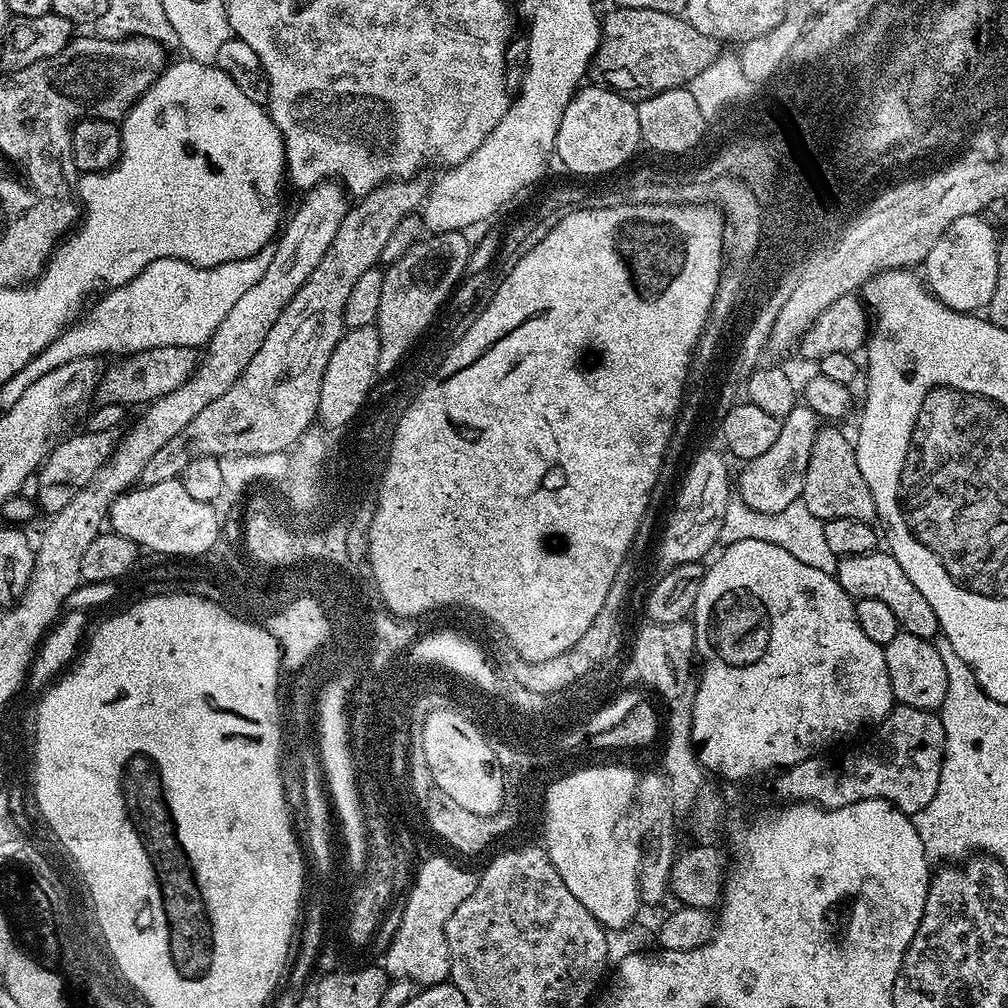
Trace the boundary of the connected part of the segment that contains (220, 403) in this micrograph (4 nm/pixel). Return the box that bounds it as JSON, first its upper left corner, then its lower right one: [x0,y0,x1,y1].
[139,178,429,486]

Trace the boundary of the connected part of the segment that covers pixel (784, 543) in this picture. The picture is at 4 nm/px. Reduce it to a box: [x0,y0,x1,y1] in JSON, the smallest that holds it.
[720,498,838,573]

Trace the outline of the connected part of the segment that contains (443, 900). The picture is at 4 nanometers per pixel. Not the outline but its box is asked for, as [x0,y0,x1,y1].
[382,854,478,986]

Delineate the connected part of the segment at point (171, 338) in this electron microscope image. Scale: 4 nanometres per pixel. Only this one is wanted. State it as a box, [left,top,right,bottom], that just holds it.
[25,250,271,378]

